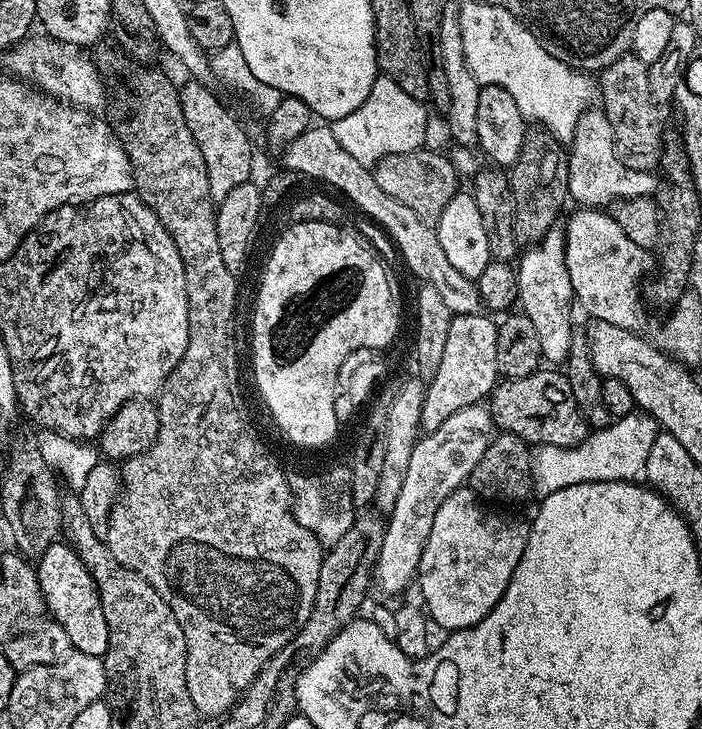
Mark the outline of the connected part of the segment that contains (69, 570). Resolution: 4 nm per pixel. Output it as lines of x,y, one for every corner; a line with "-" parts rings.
57,542
49,546
35,561
36,577
40,592
44,595
45,609
52,612
51,619
66,630
75,651
87,656
103,658
108,652
108,623
102,614
102,602
90,570
82,562
75,548
67,542

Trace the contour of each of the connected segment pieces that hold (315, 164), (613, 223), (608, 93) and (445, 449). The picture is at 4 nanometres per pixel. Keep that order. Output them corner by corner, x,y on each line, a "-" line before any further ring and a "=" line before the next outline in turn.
309,126
283,149
283,167
289,172
308,176
321,185
329,184
329,186
324,185
329,189
337,188
332,190
341,197
344,195
354,207
361,208
370,219
377,220
388,231
389,238
396,243
405,266
417,276
417,281
432,284
435,290
442,294
453,314
461,316
480,312
482,303
477,285
462,274
458,274
458,270
454,270
454,266
446,262
446,254
442,254
442,246
436,237
435,227
425,222
417,212
410,210
410,206
402,206
398,198
386,194
386,190
378,186
373,169
369,165
358,162
358,158
354,158
351,154
346,154
346,150
338,146
338,138
334,138
331,127
320,127
324,128
=
583,206
575,210
577,212
569,218
568,225
562,228
564,261
570,274
575,303
579,307
581,304
592,320
610,322
610,326
639,329
639,324
644,320
642,281
645,279
644,271
648,268
644,261
645,249
630,242
622,226
618,226
618,222
607,211
=
635,54
619,56
617,60
599,73
598,92
604,95
602,111
608,117
614,146
618,158
630,170
652,172
662,160
662,135
660,136
660,116
658,105
650,94
648,64
639,60
=
483,403
471,404
458,414
450,414
438,430
421,435
410,454
410,467
406,470
406,478
402,482
402,490
398,494
398,502
387,517
382,546
374,565
374,584
384,592
400,592
408,583
417,579
420,571
422,550
426,546
426,538
430,538
430,526
434,526
434,514
438,514
438,506
450,498
454,490
465,487
469,474
478,466
482,454
491,446
494,439
492,413

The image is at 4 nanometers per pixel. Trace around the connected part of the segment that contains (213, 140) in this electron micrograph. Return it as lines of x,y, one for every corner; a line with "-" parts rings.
196,78
185,79
185,84
179,85
180,105
182,106
182,118
186,118
186,126
190,126
190,134
194,134
194,142
198,150
202,150
202,162
206,164
206,182
210,186
210,194
213,201
219,202
234,190
234,186
242,186
253,179
252,176
252,140
248,137
243,126
236,121
231,110
206,88
204,83

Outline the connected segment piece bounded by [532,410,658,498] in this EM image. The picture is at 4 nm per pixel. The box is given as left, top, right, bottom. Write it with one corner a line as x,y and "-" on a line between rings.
634,410
630,414
613,419
607,428
589,431
580,444
573,448
539,445
532,452
532,487
537,497
554,494
554,490
566,490
566,486
578,486
582,482
640,482
646,474
646,458
650,458
650,446
658,435
658,422
647,412

